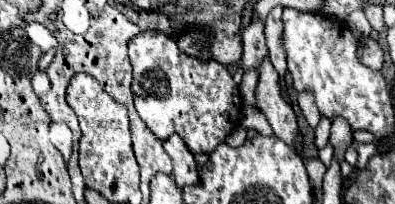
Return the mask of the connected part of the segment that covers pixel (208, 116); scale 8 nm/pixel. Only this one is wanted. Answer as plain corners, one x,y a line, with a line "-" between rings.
151,30
129,40
129,60
133,64
137,114
157,138
167,140
171,134
179,134
193,154
209,154
239,126
243,100
239,86
223,64
191,58
177,48
175,38

